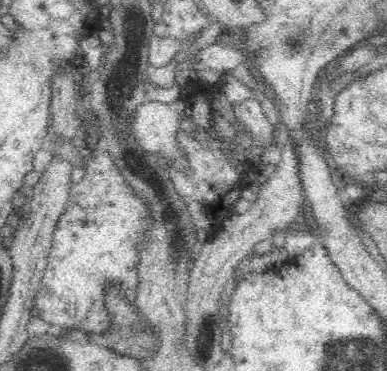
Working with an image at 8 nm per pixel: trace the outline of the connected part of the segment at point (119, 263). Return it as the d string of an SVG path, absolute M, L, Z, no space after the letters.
M90 147L89 154L90 159L80 173L81 178L71 184L69 202L55 227L44 277L39 290L34 294L34 308L39 310L40 317L50 326L61 326L61 330L66 332L77 331L101 336L112 325L104 297L105 289L111 283L115 283L125 293L128 304L136 306L139 248L147 238L145 228L149 224L145 218L147 205L146 200L143 200L144 196L137 196L128 186L108 151Z

